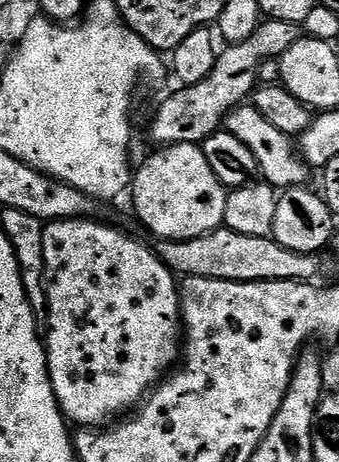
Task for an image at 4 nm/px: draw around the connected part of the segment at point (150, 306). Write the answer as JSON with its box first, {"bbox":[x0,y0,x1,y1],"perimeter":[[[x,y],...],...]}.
{"bbox":[44,218,184,428],"perimeter":[[[65,218],[59,222],[45,223],[44,232],[44,264],[46,265],[44,313],[46,313],[46,322],[50,325],[50,331],[45,331],[44,334],[46,363],[50,369],[50,383],[58,406],[62,409],[63,415],[78,428],[102,428],[113,423],[119,416],[129,415],[153,391],[154,387],[163,381],[167,371],[179,361],[180,339],[184,334],[180,286],[174,271],[165,266],[151,247],[149,250],[144,243],[137,242],[132,235],[125,234],[114,226],[105,226],[102,222],[94,221],[90,218]]]}

